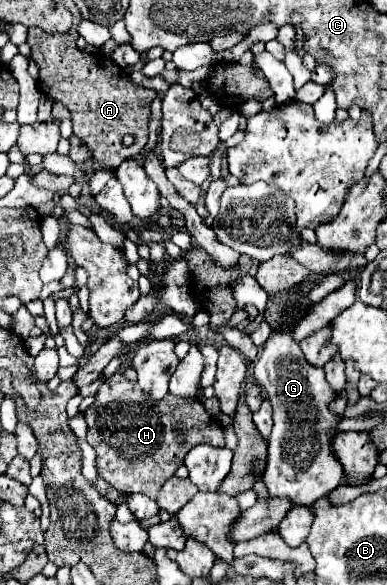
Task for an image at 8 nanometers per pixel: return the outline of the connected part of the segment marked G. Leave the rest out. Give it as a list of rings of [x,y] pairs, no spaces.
[[[274,333],[254,365],[256,381],[266,389],[274,409],[274,427],[268,439],[268,461],[264,483],[274,497],[286,497],[296,507],[312,507],[316,499],[336,489],[342,481],[342,467],[330,453],[332,429],[338,421],[328,411],[328,403],[336,397],[324,377],[324,369],[312,367],[288,333]]]

